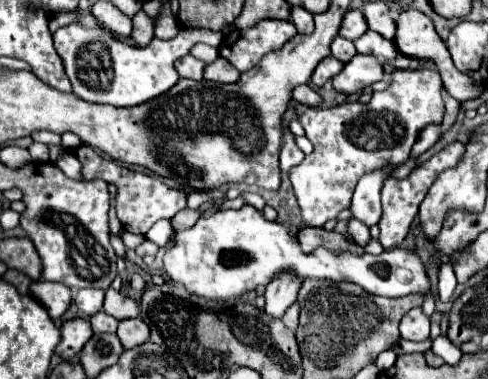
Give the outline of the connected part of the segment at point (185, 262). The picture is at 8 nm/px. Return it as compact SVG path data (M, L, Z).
M244 205L242 209L228 209L220 211L208 219L198 219L194 227L186 231L176 231L174 233L174 245L164 253L164 271L174 283L182 283L186 291L198 297L206 299L230 299L230 297L242 297L250 291L256 291L258 287L266 287L278 273L282 271L292 271L298 279L326 279L334 283L354 283L360 285L366 293L378 295L378 297L404 297L410 293L424 293L424 313L430 317L436 311L435 299L430 293L430 279L424 271L424 265L416 251L404 251L404 249L390 249L380 255L370 255L370 253L350 253L350 251L330 251L326 247L316 247L312 253L304 253L300 247L298 237L282 223L270 223L264 219L262 211L258 211L252 205Z

